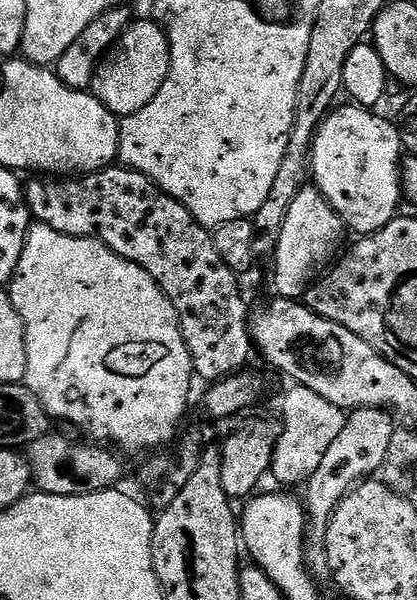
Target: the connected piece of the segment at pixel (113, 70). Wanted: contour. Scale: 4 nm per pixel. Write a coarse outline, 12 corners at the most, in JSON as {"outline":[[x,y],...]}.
{"outline":[[157,21],[131,22],[94,71],[113,115],[144,109],[168,77]]}

